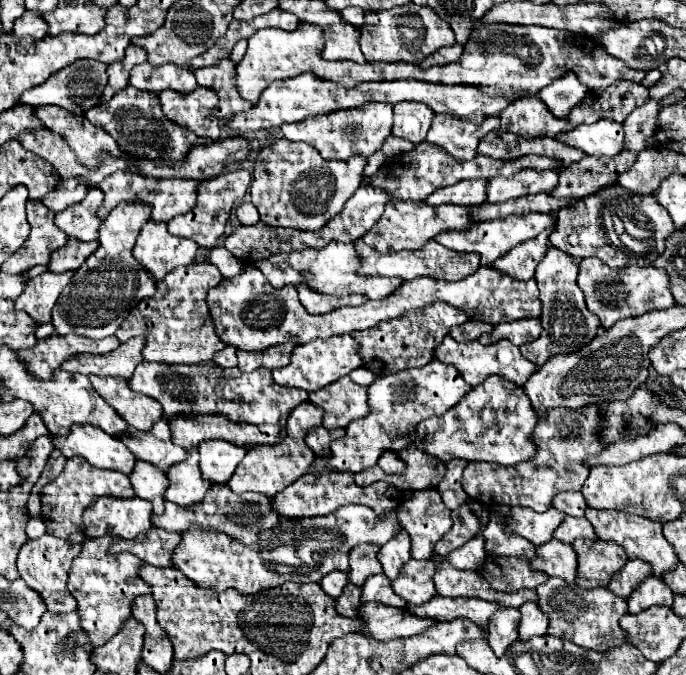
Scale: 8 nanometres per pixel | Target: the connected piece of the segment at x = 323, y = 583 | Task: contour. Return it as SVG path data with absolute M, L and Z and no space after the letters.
M330 572L328 576L324 576L318 584L320 584L320 588L328 594L328 596L332 596L332 598L336 598L336 596L340 596L340 592L344 590L344 584L346 584L346 580L348 580L348 574L344 574L344 572Z

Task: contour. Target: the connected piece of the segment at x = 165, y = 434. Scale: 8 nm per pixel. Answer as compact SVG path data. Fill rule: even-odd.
M158 420L150 430L136 430L128 426L122 436L116 434L114 438L124 442L136 458L154 464L162 472L166 472L172 464L184 460L186 456L184 448L176 448L172 444L166 420Z

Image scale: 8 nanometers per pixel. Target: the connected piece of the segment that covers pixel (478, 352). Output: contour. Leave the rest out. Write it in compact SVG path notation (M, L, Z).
M446 336L442 340L442 344L434 350L432 360L444 362L444 364L452 364L470 386L478 386L482 380L486 380L492 374L524 386L524 382L528 380L528 376L536 370L536 366L530 360L526 360L524 356L520 356L518 346L514 346L510 340L500 340L500 342L494 342L494 344L484 346L478 340L468 342L468 344L460 344L460 342L452 340L450 336Z

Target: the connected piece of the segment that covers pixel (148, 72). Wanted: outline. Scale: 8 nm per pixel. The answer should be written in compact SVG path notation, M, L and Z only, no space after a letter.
M148 62L132 68L130 72L130 86L146 92L162 92L162 90L176 90L176 92L192 92L198 84L194 72L188 68L180 68L176 64L152 66Z

